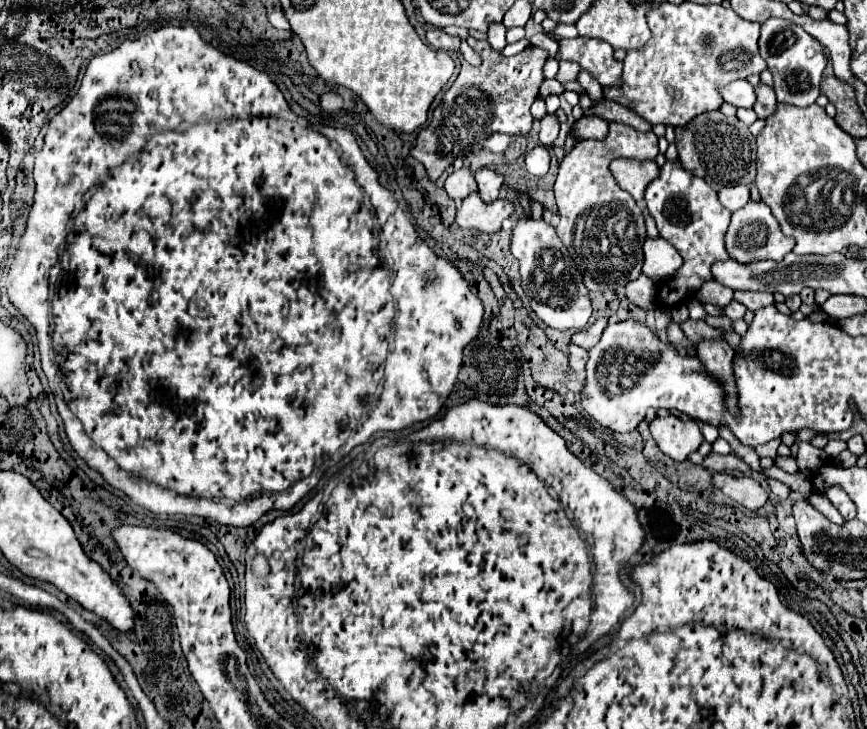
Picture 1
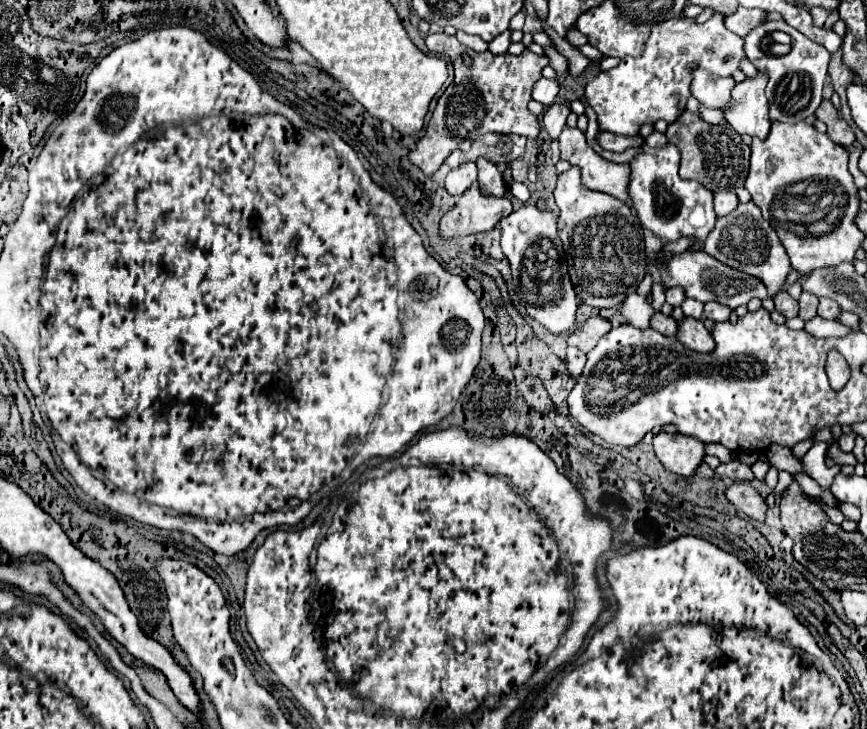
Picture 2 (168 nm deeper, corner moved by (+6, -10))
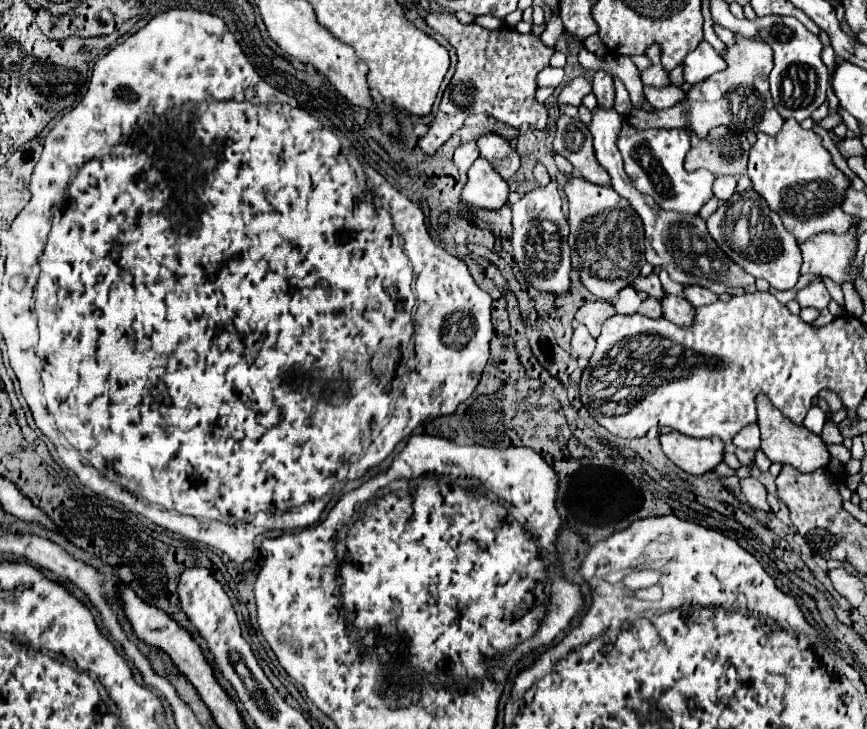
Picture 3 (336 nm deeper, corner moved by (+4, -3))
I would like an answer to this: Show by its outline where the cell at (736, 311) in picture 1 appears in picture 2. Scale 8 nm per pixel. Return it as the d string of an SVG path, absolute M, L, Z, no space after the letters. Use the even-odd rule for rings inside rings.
M704 303L704 317L702 319L712 319L712 321L728 321L730 309L720 305L720 303Z

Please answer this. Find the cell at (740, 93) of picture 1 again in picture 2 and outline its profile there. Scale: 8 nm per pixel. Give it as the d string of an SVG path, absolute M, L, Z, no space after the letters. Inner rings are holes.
M696 69L692 73L692 95L706 107L712 109L720 109L724 107L724 103L732 101L730 91L734 87L734 79L732 77L718 77L708 73L706 69Z

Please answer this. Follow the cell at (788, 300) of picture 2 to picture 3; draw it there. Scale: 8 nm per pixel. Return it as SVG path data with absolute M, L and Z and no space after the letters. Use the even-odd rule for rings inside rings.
M816 280L816 282L812 282L810 286L798 290L796 300L798 300L800 308L814 307L822 311L828 306L828 302L830 302L830 294L828 294L826 286Z

